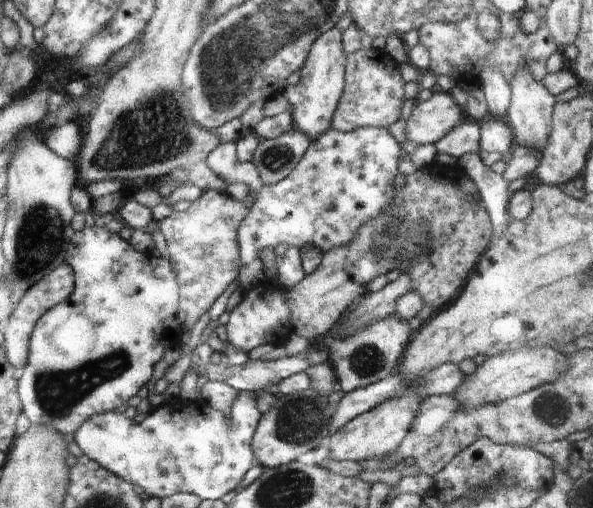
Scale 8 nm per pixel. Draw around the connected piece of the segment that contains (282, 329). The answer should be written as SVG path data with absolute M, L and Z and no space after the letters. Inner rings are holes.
M261 287L246 290L241 302L227 317L227 342L246 353L264 344L283 346L293 333L286 293L280 290L265 290Z

